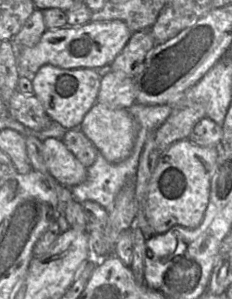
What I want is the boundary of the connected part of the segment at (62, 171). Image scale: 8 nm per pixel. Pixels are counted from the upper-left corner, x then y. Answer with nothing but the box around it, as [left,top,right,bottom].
[43,138,87,188]

